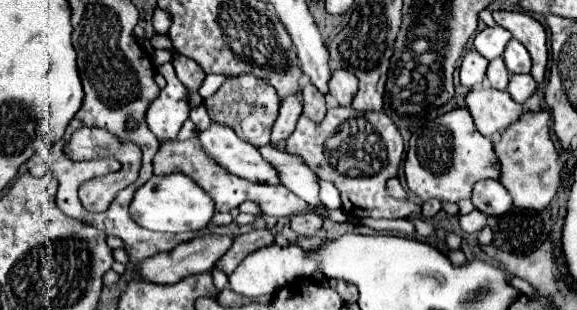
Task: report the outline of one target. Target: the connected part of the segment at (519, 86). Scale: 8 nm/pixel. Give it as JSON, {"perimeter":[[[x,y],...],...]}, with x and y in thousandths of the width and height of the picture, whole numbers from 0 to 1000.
{"perimeter":[[[893,239],[886,245],[882,277],[879,277],[879,297],[899,335],[906,335],[920,303],[927,303],[927,290],[931,290],[931,265],[924,258],[920,239]]]}

